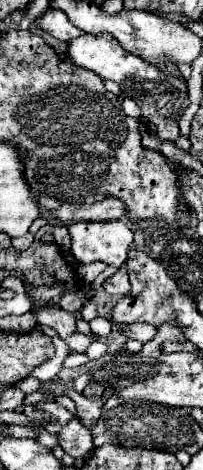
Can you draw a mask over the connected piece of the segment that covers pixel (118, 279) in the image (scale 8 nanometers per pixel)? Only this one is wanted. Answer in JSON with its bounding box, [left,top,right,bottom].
[102,269,130,295]

